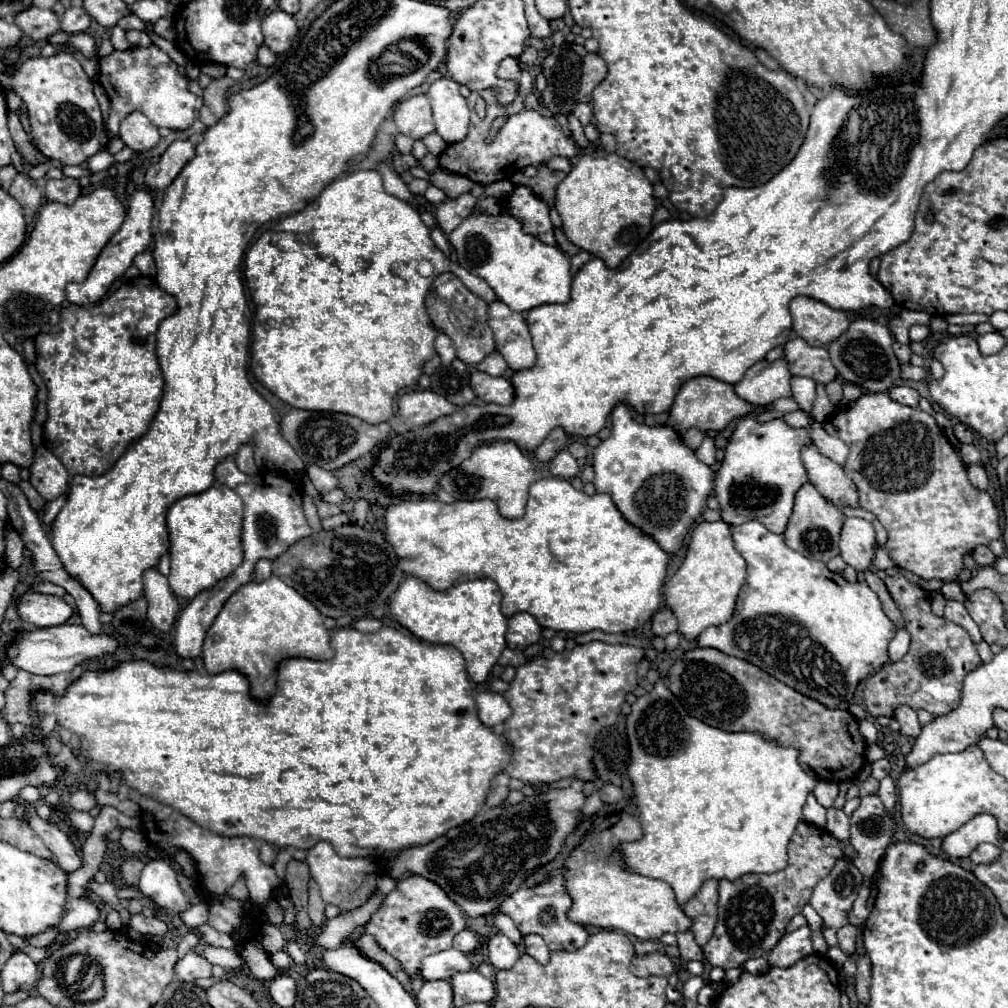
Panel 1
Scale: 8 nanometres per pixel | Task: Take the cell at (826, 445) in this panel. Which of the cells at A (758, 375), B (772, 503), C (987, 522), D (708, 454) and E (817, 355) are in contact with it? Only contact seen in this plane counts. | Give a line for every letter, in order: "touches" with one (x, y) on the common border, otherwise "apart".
A: apart
B: touches (811, 435)
C: touches (840, 439)
D: apart
E: apart

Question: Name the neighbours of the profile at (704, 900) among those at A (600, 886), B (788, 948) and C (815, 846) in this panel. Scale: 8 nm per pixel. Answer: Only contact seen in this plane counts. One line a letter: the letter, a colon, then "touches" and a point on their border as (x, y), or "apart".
A: touches (688, 917)
B: apart
C: touches (717, 916)

